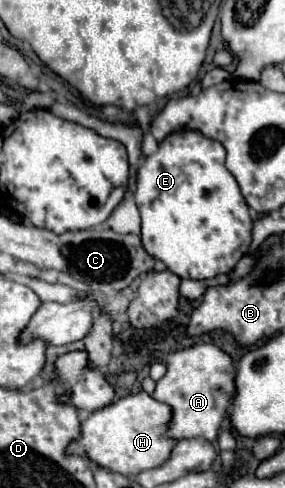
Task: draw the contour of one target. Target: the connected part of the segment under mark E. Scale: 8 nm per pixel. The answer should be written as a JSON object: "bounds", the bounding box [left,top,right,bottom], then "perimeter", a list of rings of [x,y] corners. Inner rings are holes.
{"bounds":[134,129,250,279],"perimeter":[[[180,129],[162,139],[158,151],[148,155],[138,167],[138,189],[134,197],[142,217],[142,245],[148,255],[162,261],[180,279],[212,279],[220,273],[230,273],[250,247],[250,209],[224,161],[226,151],[220,141],[208,139],[194,129]]]}

